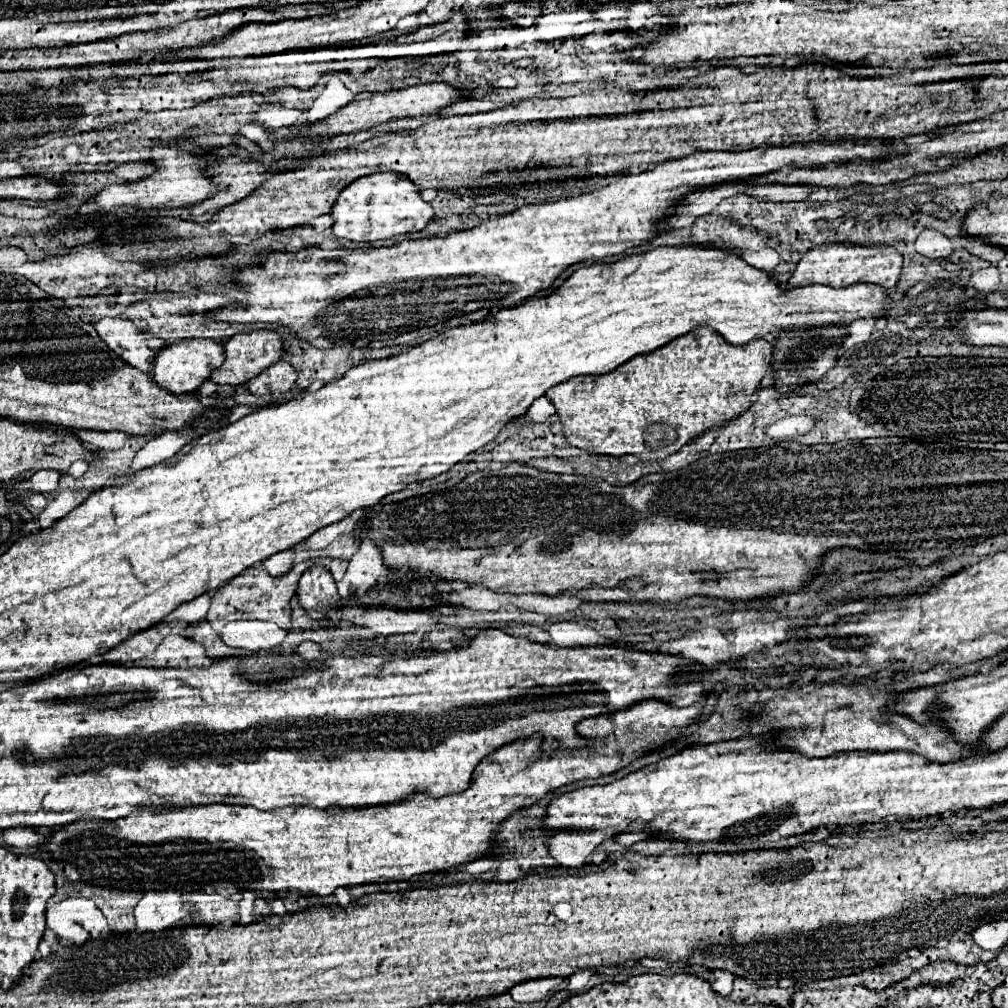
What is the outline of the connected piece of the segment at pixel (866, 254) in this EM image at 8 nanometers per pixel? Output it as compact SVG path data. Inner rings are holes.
M819 244L807 250L789 280L859 280L893 288L901 276L903 256L883 244Z

